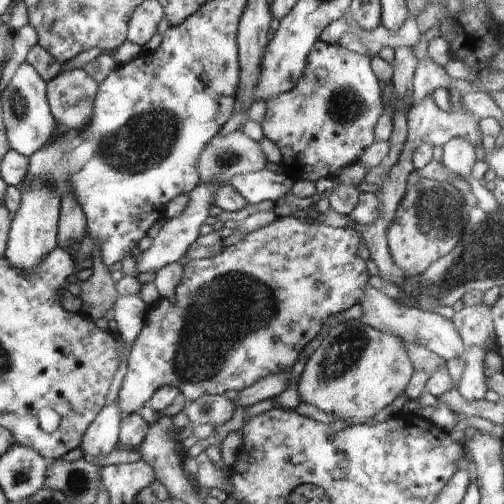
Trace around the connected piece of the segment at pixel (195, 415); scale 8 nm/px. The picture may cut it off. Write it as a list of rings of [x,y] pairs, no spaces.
[[[202,394],[192,402],[187,401],[184,412],[190,420],[190,427],[200,424],[222,426],[232,419],[234,402],[224,395]]]

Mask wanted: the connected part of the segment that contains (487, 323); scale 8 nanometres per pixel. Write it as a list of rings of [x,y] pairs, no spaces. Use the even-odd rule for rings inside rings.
[[[483,303],[465,306],[451,319],[465,346],[482,346],[486,351],[496,348],[496,334],[492,323],[491,308]]]

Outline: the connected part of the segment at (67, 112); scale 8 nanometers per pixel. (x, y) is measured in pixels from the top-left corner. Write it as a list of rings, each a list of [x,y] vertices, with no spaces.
[[[86,70],[61,71],[47,83],[46,99],[54,120],[61,128],[80,130],[92,122],[94,100],[100,90]]]

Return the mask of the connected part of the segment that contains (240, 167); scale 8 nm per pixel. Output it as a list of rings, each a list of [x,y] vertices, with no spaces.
[[[239,129],[232,132],[232,134],[225,136],[218,134],[215,138],[212,138],[212,141],[208,142],[208,145],[204,146],[204,150],[200,152],[196,170],[198,176],[200,176],[200,183],[214,184],[216,182],[216,184],[226,185],[235,175],[266,170],[266,164],[268,162],[267,157],[261,150],[259,142],[251,140]]]

